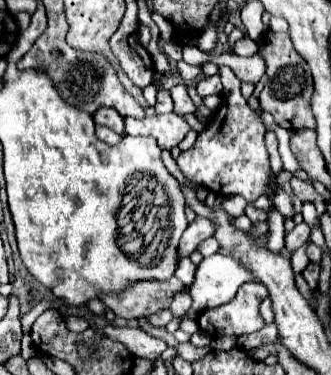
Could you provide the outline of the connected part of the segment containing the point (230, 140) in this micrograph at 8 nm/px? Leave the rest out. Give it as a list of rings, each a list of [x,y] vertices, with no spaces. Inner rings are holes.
[[[219,67],[223,93],[221,107],[209,121],[209,127],[199,133],[195,145],[187,151],[181,151],[177,165],[193,185],[203,185],[217,195],[241,195],[253,203],[259,195],[267,193],[267,173],[269,173],[269,155],[265,149],[265,127],[249,109],[245,97],[239,91],[239,77],[231,67]]]

